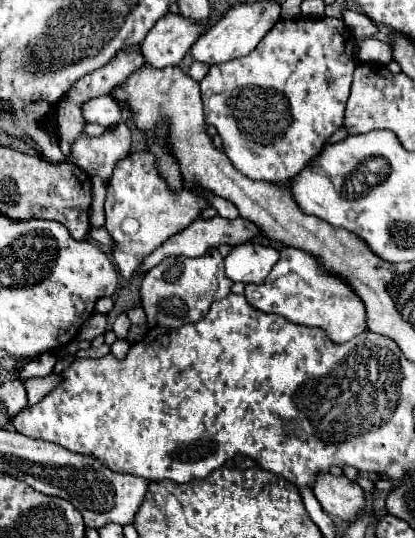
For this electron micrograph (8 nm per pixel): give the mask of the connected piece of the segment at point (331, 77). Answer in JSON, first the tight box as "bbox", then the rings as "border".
{"bbox":[201,17,357,183],"border":[[[299,17],[277,21],[269,35],[265,35],[265,39],[261,39],[253,49],[253,55],[209,67],[209,73],[201,81],[205,117],[207,123],[219,131],[225,153],[243,175],[261,181],[285,183],[285,179],[293,179],[301,167],[319,155],[323,143],[343,123],[351,77],[357,65],[353,49],[353,37],[345,29],[343,21],[331,17]]]}

